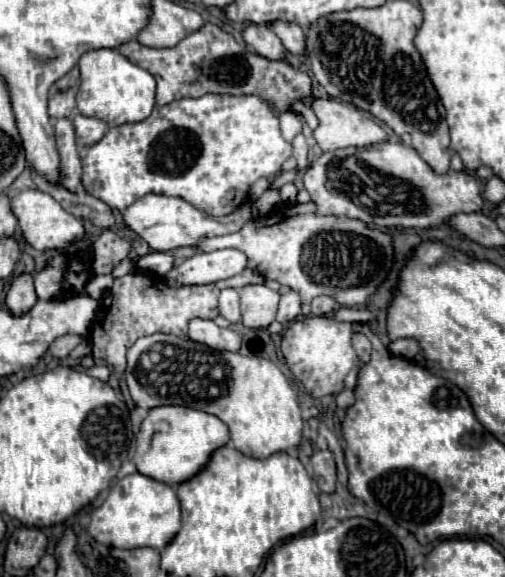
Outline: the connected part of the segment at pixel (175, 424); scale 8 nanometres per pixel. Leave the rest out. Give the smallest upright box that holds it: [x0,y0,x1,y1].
[133,405,229,485]

